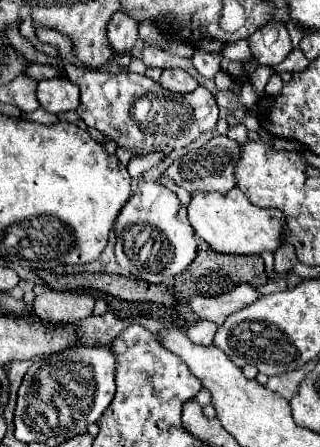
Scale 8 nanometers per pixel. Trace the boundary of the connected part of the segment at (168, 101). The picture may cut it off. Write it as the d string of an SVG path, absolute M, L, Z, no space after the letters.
M28 18L20 25L20 34L27 38L40 52L59 58L67 78L75 82L81 88L81 104L77 108L81 120L89 128L97 128L101 134L105 134L109 140L115 140L117 146L133 150L137 156L149 154L149 152L165 152L169 154L175 148L183 148L197 140L203 132L209 132L217 124L217 102L215 96L199 86L191 94L173 94L165 90L155 80L133 74L133 72L97 72L97 70L85 70L65 58L61 58L53 45L42 44L38 41L33 21Z

